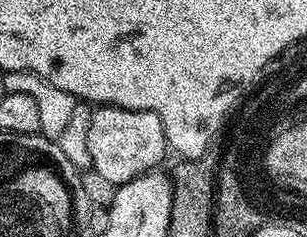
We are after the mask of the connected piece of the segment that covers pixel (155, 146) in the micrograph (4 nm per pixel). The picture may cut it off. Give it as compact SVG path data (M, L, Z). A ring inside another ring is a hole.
M96 106L91 113L88 135L91 167L117 185L141 177L146 171L156 170L167 155L165 125L152 111L134 111L120 107Z

